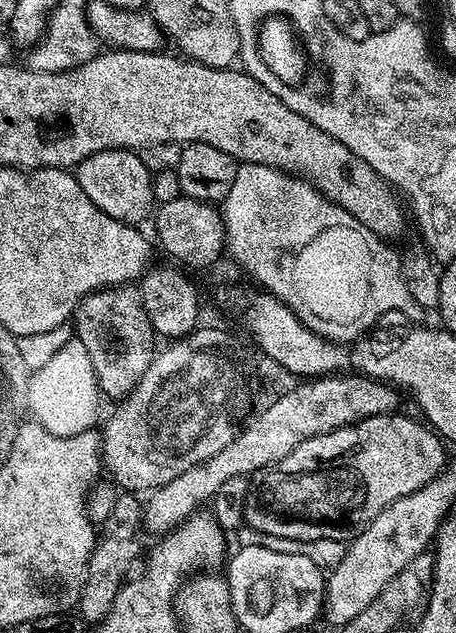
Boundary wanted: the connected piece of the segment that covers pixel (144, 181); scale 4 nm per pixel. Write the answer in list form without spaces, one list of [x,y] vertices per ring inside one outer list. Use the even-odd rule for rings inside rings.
[[[108,149],[99,151],[75,166],[75,176],[79,187],[87,194],[87,199],[99,207],[111,219],[119,219],[127,225],[137,225],[155,209],[153,198],[154,174],[143,167],[140,152],[132,149]]]

